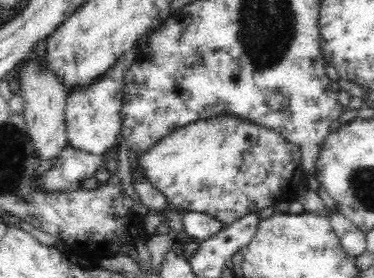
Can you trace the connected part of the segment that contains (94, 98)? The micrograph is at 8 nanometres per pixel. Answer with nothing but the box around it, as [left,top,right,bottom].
[66,49,137,155]

